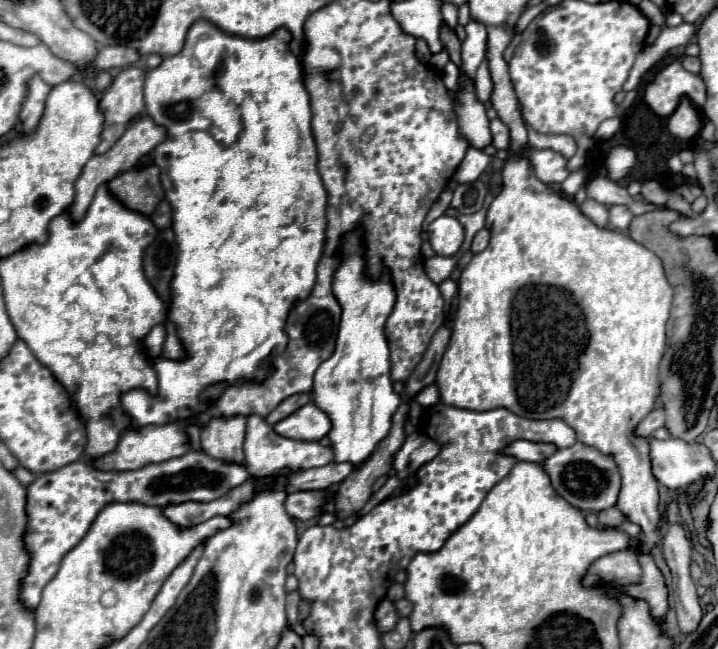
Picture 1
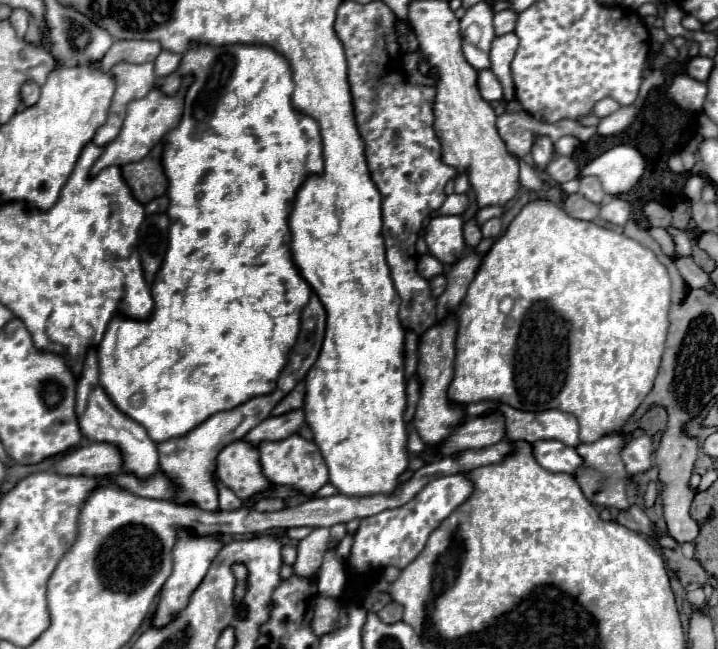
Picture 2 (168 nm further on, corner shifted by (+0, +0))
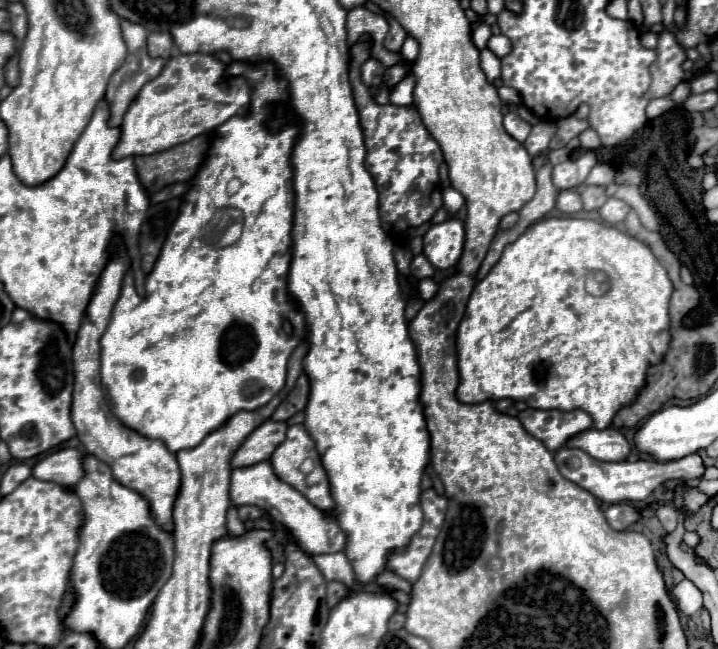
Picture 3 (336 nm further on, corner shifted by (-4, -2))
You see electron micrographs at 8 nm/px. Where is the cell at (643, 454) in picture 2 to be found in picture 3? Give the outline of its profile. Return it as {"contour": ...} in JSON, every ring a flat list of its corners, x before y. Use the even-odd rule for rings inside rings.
{"contour":[[588,428,566,442,566,448,580,448,602,462,622,462,630,454,630,442,616,428]]}

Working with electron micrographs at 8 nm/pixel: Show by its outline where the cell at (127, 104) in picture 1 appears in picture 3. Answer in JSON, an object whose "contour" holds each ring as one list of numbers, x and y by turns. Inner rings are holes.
{"contour":[[122,18,122,34,124,34,124,40,126,40,126,46,128,46,128,54,126,54,126,60,124,64,112,74,110,82,108,82,108,88,106,88,106,98,110,102,110,126,120,126,122,124,122,118,128,110,128,106,134,102,134,98,138,96,140,88,150,82,152,78,156,78,160,74,160,70,164,68,164,58,152,58,146,50,146,38,148,38,148,30,144,26,138,26,136,22,126,22]]}

